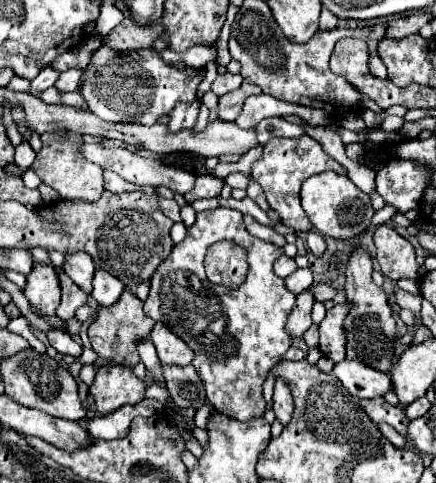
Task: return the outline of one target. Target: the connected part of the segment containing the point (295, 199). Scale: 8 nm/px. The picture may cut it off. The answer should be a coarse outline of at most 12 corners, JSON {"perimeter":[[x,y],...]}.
{"perimeter":[[271,138],[251,176],[285,226],[309,232],[301,182],[333,170],[309,138]]}

